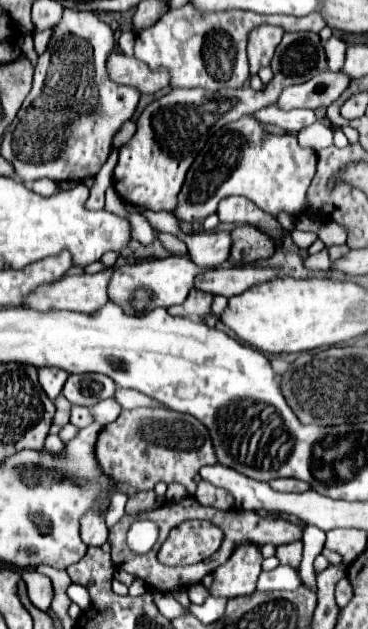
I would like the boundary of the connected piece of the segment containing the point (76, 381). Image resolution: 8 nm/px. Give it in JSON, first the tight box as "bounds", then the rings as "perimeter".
{"bounds":[63,374,117,406],"perimeter":[[[73,374],[63,386],[63,396],[77,406],[95,406],[97,402],[111,398],[117,386],[103,374]]]}

